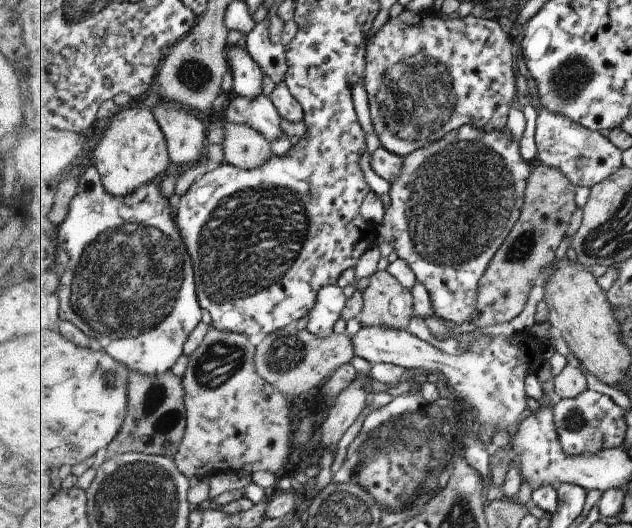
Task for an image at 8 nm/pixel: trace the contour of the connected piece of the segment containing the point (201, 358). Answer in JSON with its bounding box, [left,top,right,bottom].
[174,324,294,478]

